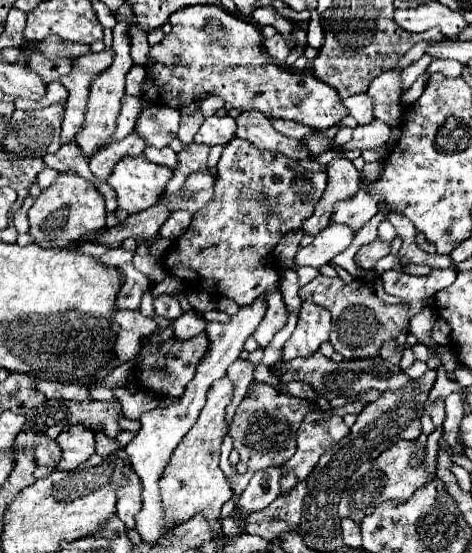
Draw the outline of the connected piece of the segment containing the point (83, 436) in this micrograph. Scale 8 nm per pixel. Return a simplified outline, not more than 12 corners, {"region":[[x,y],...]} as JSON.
{"region":[[71,426],[57,436],[57,470],[75,470],[95,452],[95,434]]}

